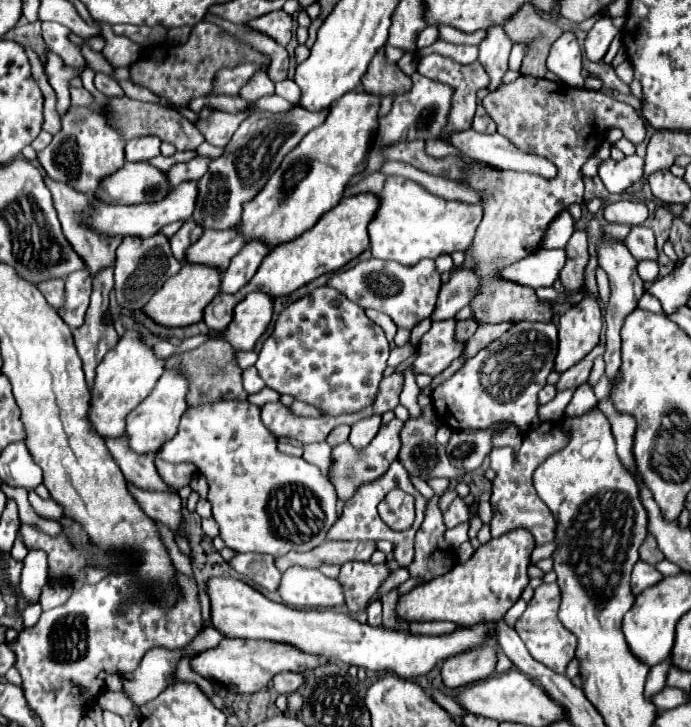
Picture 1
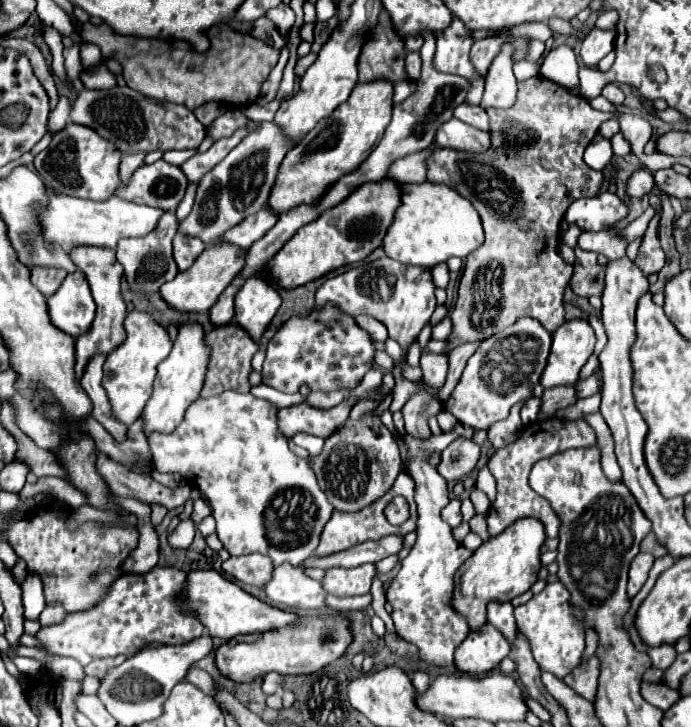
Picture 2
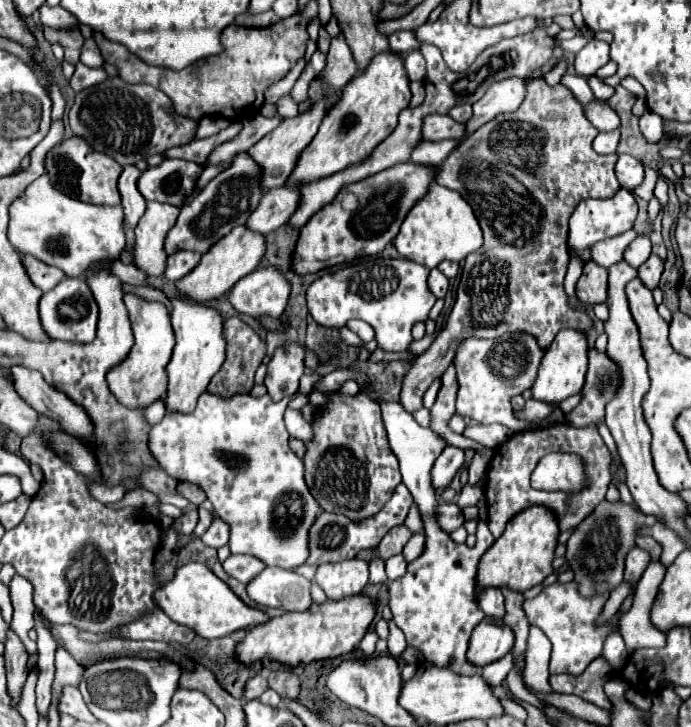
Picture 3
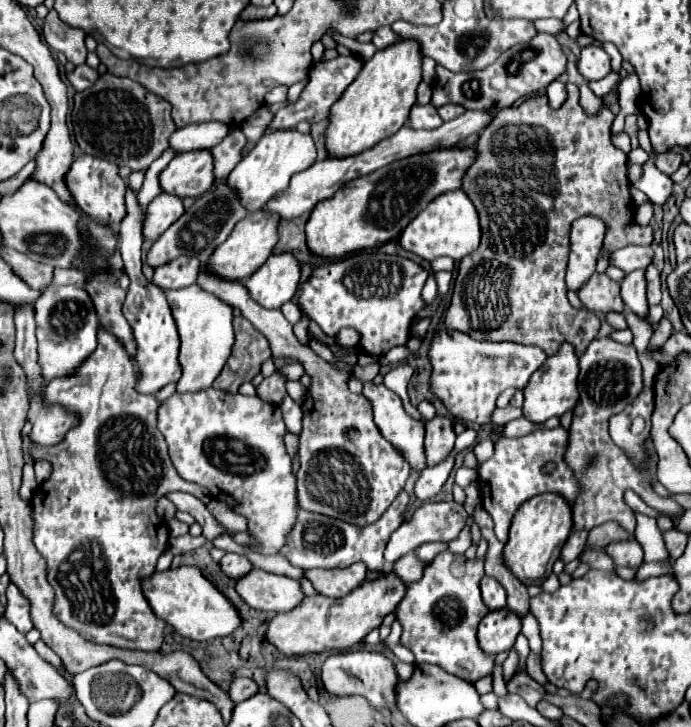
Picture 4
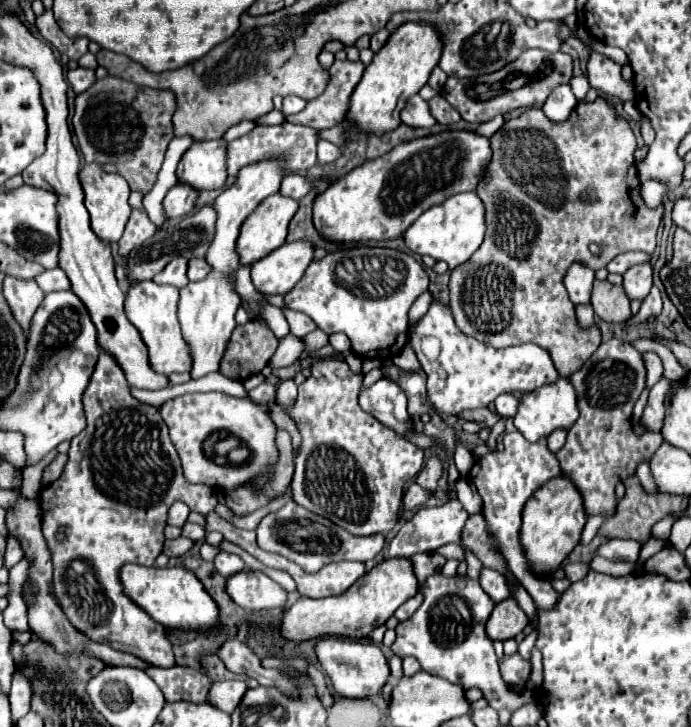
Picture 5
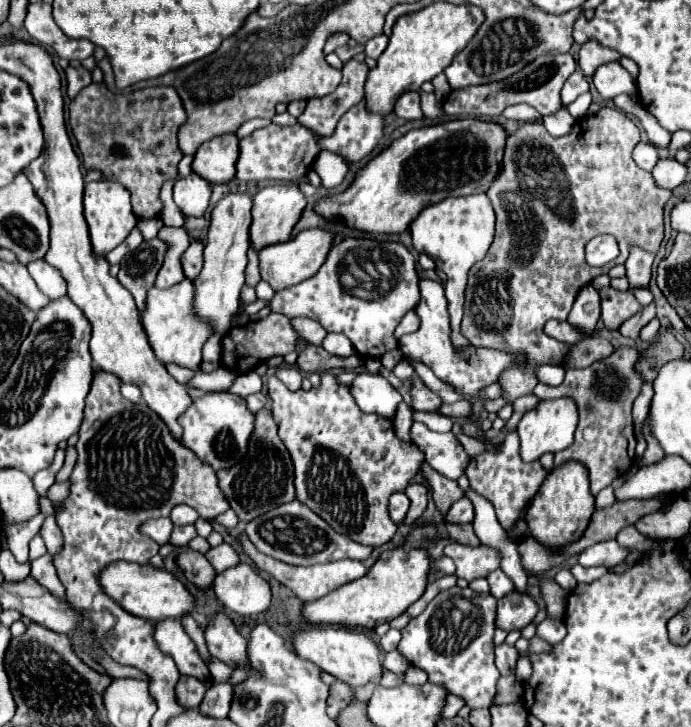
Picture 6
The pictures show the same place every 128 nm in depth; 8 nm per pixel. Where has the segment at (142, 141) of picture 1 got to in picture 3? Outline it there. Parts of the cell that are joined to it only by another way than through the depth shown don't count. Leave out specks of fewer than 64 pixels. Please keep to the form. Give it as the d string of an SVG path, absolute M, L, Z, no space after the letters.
M134 164L124 166L122 174L120 174L120 196L122 196L122 208L126 214L126 242L132 244L132 228L138 224L138 218L144 214L146 202L140 196L138 188L136 188L136 180L140 176L140 170Z

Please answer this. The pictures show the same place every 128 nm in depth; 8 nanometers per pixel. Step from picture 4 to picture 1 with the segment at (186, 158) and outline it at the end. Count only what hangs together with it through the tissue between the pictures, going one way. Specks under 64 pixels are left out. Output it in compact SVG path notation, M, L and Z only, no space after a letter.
M126 162L118 172L100 182L96 200L104 204L142 204L162 200L172 186L164 174L146 162Z

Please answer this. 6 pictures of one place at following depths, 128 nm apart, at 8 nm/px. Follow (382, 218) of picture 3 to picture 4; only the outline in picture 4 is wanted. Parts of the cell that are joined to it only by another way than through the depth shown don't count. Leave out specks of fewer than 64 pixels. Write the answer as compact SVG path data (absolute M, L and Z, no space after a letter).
M444 148L388 164L368 176L350 180L330 200L316 204L306 222L306 246L320 258L342 258L396 240L408 222L436 196L460 188L460 178L472 166L472 148Z

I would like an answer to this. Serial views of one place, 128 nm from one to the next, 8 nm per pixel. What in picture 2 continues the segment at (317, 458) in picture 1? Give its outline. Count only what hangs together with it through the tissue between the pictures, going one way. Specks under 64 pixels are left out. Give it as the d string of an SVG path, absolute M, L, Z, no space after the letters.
M296 434L292 440L294 440L298 446L306 448L306 450L310 452L310 458L312 458L312 456L318 456L318 454L322 452L322 448L324 448L324 440L322 440L322 438L318 438L318 436L310 436L310 434Z

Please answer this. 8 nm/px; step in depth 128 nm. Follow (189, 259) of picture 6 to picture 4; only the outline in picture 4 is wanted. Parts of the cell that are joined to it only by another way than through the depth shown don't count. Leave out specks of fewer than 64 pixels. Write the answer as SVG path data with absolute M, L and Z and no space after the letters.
M204 266L200 268L196 284L230 304L232 308L238 308L242 316L266 336L273 359L298 360L304 364L305 372L312 376L312 384L302 404L304 428L300 434L298 470L300 506L304 510L326 514L330 518L348 520L356 526L376 522L404 488L410 472L408 464L400 460L400 452L396 452L396 448L392 448L392 444L388 444L384 436L380 436L380 430L372 420L372 404L366 400L366 396L352 394L348 390L346 382L350 374L336 370L330 362L318 358L308 344L298 342L292 332L292 324L286 324L288 320L284 318L284 314L280 310L268 310L256 304L242 284L216 280L216 276L208 274Z

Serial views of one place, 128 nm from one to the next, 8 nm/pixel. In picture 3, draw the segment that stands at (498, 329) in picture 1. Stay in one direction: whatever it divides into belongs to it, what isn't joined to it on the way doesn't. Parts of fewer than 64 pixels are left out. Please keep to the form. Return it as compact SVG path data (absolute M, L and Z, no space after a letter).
M450 364L446 368L446 372L442 374L442 388L438 392L438 398L434 402L434 406L430 408L432 414L432 430L438 432L440 436L446 436L444 440L448 440L448 444L466 444L466 448L472 448L486 458L494 455L494 450L484 447L473 440L468 440L460 434L454 434L448 428L448 420L454 414L454 400L456 400L456 392L458 392L458 380L456 380L456 368L454 364Z

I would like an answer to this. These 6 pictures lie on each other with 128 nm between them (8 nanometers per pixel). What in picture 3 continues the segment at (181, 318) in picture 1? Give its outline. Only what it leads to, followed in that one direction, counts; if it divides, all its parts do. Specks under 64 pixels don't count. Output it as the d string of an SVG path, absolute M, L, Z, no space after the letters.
M244 226L234 228L228 236L224 236L224 240L218 240L202 256L200 264L190 274L176 280L176 290L180 292L180 296L186 296L186 298L196 300L200 304L204 304L208 300L216 300L216 298L228 294L240 278L244 278L246 274L256 270L262 256L264 256L264 236L254 234Z

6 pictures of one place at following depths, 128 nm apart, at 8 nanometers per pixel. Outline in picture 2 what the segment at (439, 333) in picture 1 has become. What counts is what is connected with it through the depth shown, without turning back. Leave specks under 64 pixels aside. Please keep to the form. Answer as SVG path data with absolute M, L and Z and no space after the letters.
M424 352L420 358L420 366L424 372L424 382L430 386L442 386L448 372L448 356L446 354L434 354Z

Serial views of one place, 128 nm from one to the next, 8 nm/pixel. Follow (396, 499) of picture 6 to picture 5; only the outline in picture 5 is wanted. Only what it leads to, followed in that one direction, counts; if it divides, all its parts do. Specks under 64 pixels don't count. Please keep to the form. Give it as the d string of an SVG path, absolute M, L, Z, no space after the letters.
M412 482L404 494L404 508L418 508L418 506L424 506L428 500L432 498L432 492L428 492L426 488L418 486L416 482Z

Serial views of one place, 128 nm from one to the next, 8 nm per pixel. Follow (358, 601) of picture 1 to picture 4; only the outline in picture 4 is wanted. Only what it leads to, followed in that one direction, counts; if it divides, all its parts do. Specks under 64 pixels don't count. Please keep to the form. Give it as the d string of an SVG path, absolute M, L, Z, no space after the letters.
M360 562L348 568L314 568L306 572L306 578L314 584L318 594L324 594L328 598L342 598L366 580L366 568Z

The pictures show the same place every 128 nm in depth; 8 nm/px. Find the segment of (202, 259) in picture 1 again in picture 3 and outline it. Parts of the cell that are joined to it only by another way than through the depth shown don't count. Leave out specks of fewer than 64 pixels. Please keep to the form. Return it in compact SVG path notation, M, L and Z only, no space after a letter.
M292 186L272 188L270 192L264 194L264 200L256 208L256 212L252 212L252 216L248 218L246 228L262 236L278 230L288 222L288 218L296 210L298 198L300 198L300 188Z

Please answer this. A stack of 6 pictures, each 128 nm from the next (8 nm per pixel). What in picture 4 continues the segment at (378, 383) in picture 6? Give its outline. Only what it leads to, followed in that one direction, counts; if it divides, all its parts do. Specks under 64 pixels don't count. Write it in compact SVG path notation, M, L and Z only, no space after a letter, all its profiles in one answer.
M364 382L364 392L362 392L370 402L374 410L374 422L380 428L382 436L398 448L398 452L404 456L404 460L410 464L414 472L422 472L426 468L426 454L424 454L424 422L416 422L406 414L402 408L402 400L398 394L388 390L384 384L374 384L374 382Z

